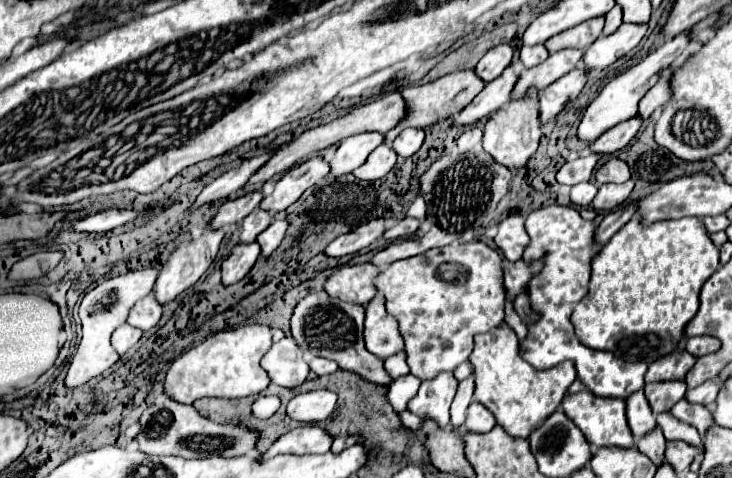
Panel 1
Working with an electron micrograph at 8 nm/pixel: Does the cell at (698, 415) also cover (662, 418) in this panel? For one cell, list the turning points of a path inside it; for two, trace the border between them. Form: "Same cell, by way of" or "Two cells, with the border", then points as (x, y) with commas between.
Two cells, with the border (670, 412), (675, 419), (695, 427), (699, 435), (702, 436)

